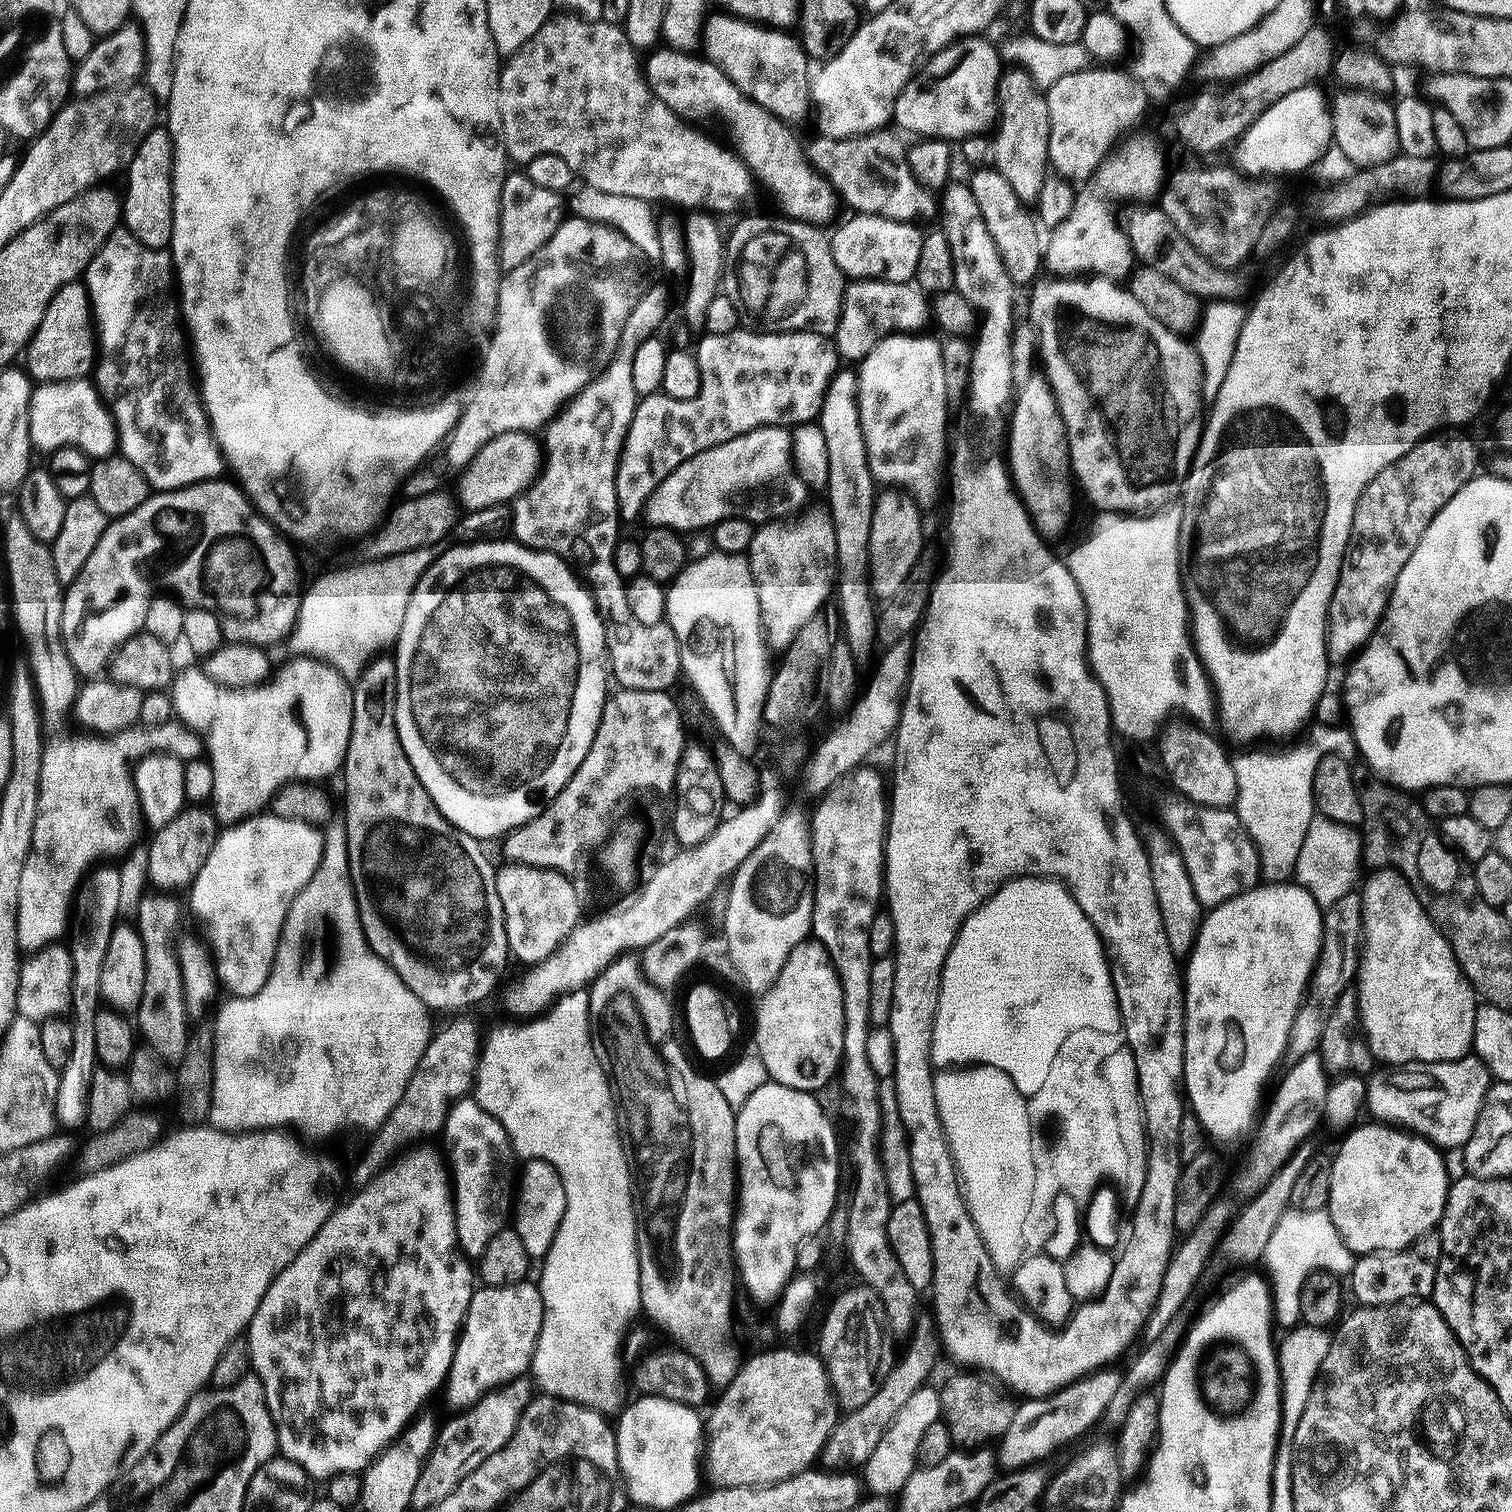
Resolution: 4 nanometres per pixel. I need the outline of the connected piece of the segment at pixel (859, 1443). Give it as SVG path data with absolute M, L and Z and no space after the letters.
M925 1314L920 1319L920 1332L916 1332L916 1344L911 1344L912 1352L907 1362L893 1363L889 1373L884 1377L879 1389L860 1408L845 1411L837 1419L835 1428L828 1436L818 1457L819 1463L828 1470L856 1470L866 1463L874 1448L886 1433L888 1425L906 1405L906 1400L929 1378L936 1359L942 1356L942 1345L936 1330L935 1319Z

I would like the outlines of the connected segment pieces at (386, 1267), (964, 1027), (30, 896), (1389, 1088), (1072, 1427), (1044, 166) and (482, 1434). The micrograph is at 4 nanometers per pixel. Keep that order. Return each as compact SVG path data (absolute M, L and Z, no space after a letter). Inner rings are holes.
M428 1144L422 1145L421 1148L411 1148L401 1151L391 1163L380 1169L384 1176L377 1172L359 1189L360 1193L357 1196L350 1197L341 1208L340 1205L333 1207L322 1230L318 1230L312 1241L296 1255L294 1262L290 1262L290 1266L283 1268L274 1278L274 1282L270 1282L254 1318L246 1329L252 1359L251 1371L262 1382L268 1413L272 1415L276 1427L279 1455L302 1466L302 1470L316 1482L327 1482L343 1472L363 1473L368 1465L412 1423L417 1413L423 1409L420 1407L435 1392L441 1391L442 1385L448 1379L458 1333L478 1284L473 1261L465 1256L460 1249L460 1241L456 1239L456 1205L454 1188L450 1183L449 1165L442 1152Z
M1021 876L1009 880L989 900L985 900L980 907L970 913L966 918L966 922L960 927L960 933L956 935L956 941L952 943L952 949L948 951L948 957L940 975L940 993L938 994L938 1006L936 1007L936 1020L932 1023L932 1063L940 1068L951 1066L991 1066L1001 1068L1021 1092L1028 1086L1038 1088L1042 1084L1042 1080L1044 1080L1044 1076L1042 1076L1042 1058L1040 1058L1040 1068L1038 1068L1038 1054L1042 1056L1042 1046L1052 1046L1052 1050L1056 1054L1056 1050L1060 1050L1060 1046L1066 1048L1066 1044L1070 1044L1068 1048L1076 1050L1076 1062L1084 1060L1088 1056L1104 1056L1114 1048L1114 1046L1108 1046L1108 1042L1114 1044L1119 1020L1120 1007L1116 1001L1116 991L1112 985L1112 969L1104 950L1104 943L1094 930L1094 926L1086 918L1086 914L1078 906L1076 899L1068 893L1067 888L1059 880L1039 876ZM1026 1074L1032 1074L1032 1078L1026 1080L1024 1078Z
M60 732L57 736L49 735L44 742L40 766L38 806L36 807L36 817L34 818L34 838L30 846L30 854L26 858L26 866L22 866L22 886L18 886L18 942L21 949L28 954L39 952L47 944L55 944L61 939L60 935L68 928L68 915L72 912L72 899L76 896L76 887L79 884L81 887L82 881L97 867L98 862L112 862L115 856L120 856L123 852L130 851L132 843L140 836L140 824L142 828L140 798L136 793L134 765L130 762L124 764L124 744L120 744L120 740L111 740L108 734L86 735L90 736L75 736L72 732Z
M1469 1054L1461 1060L1443 1065L1444 1085L1432 1084L1429 1088L1399 1088L1388 1080L1368 1080L1364 1089L1366 1112L1369 1112L1373 1121L1389 1125L1397 1130L1403 1130L1413 1136L1420 1136L1429 1140L1441 1150L1463 1148L1474 1130L1474 1122L1484 1105L1488 1087L1493 1084L1492 1075L1486 1070L1484 1063L1475 1054Z
M1093 1374L1083 1380L1061 1388L1052 1396L1043 1398L1028 1398L1017 1407L1014 1422L1004 1431L998 1441L998 1464L1004 1470L1031 1469L1039 1465L1055 1448L1076 1440L1091 1424L1100 1424L1106 1406L1110 1406L1110 1398L1114 1398L1118 1390L1120 1376L1104 1376L1108 1374Z
M1005 71L1000 77L1000 110L998 127L995 129L997 132L994 132L994 168L1002 174L1002 178L1006 178L1006 182L1010 182L1010 190L1014 190L1021 203L1032 206L1039 201L1042 182L1050 174L1048 101L1045 93L1032 85L1035 83L1027 73L1016 71Z
M521 1378L493 1388L477 1404L463 1409L453 1420L441 1423L436 1435L436 1443L432 1445L427 1460L420 1465L420 1473L414 1482L411 1507L427 1510L442 1498L446 1498L462 1483L490 1454L502 1450L506 1442L514 1434L520 1413L534 1395L534 1384L531 1379Z

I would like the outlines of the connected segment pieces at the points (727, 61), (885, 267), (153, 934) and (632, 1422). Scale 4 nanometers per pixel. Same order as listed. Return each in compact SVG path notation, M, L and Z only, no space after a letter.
M715 14L709 15L704 21L704 38L702 41L702 52L707 59L711 60L713 64L717 64L727 76L734 82L734 86L738 86L738 90L744 93L745 96L750 97L754 103L760 104L771 116L777 116L779 120L785 122L793 122L792 120L809 119L810 109L813 107L812 98L810 95L810 71L808 72L808 64L810 65L810 58L804 53L804 48L800 44L799 39L795 35L789 34L784 30L777 30L775 28L767 27L763 24L753 24L751 20L742 20L731 14Z
M852 214L836 233L831 233L832 257L845 277L852 280L889 280L899 284L911 281L918 266L918 250L924 241L921 229L902 220Z
M152 894L140 900L140 924L138 931L144 939L144 961L146 962L146 978L144 993L134 1013L134 1024L138 1036L146 1043L147 1051L152 1052L169 1066L182 1062L186 1054L189 1015L184 1006L184 994L178 975L178 958L168 946L168 920L176 920L180 916L180 904L172 894Z
M641 1395L640 1400L636 1400L628 1409L625 1407L623 1411L619 1413L620 1421L615 1421L614 1431L616 1433L616 1453L618 1454L618 1462L620 1463L620 1478L622 1481L623 1491L628 1491L628 1496L636 1504L641 1504L644 1508L676 1508L679 1509L681 1506L688 1503L689 1500L693 1499L697 1495L698 1489L696 1489L696 1483L702 1480L696 1474L696 1468L698 1472L698 1455L700 1452L700 1445L698 1442L702 1440L702 1416L699 1416L695 1407L687 1404L679 1404L673 1400L667 1400L661 1396L646 1396Z

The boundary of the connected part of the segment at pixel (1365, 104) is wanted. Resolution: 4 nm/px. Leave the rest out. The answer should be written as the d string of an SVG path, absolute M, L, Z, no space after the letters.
M1344 90L1341 93L1341 96L1334 100L1332 108L1332 130L1335 147L1343 150L1346 153L1346 158L1350 158L1350 162L1357 169L1373 168L1394 159L1400 152L1400 143L1398 142L1398 126L1394 126L1393 105L1385 97L1373 96L1368 92Z

